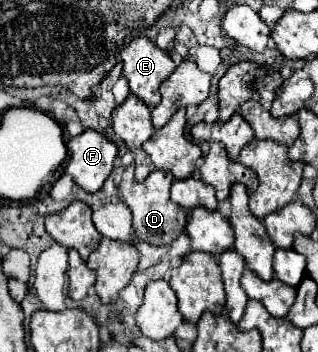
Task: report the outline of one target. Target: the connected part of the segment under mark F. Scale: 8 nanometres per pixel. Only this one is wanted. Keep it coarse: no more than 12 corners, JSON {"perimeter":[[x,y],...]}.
{"perimeter":[[93,129],[67,143],[65,173],[87,193],[103,187],[117,147]]}

